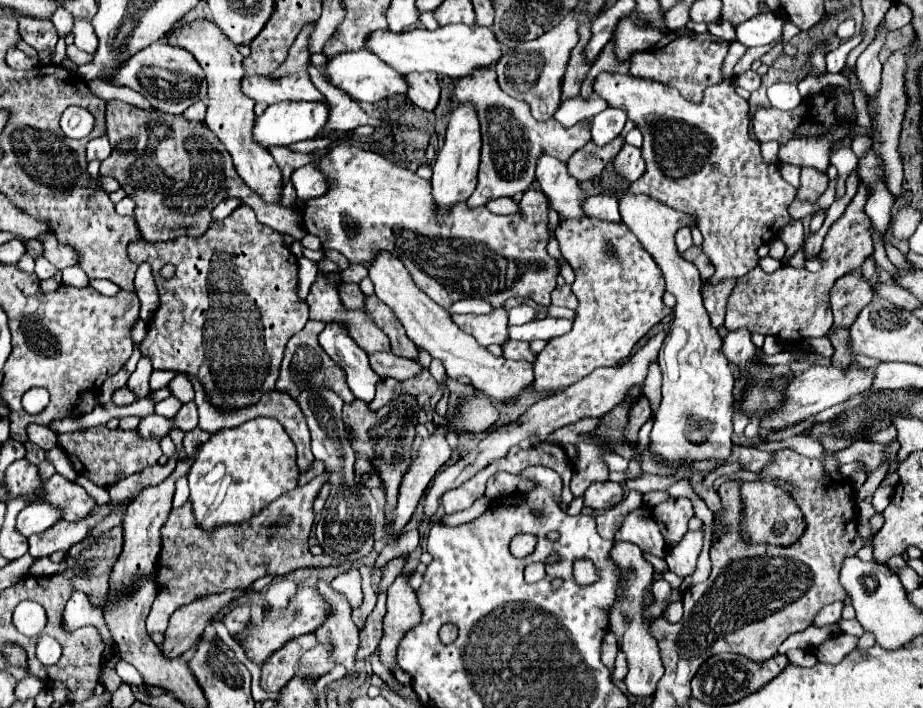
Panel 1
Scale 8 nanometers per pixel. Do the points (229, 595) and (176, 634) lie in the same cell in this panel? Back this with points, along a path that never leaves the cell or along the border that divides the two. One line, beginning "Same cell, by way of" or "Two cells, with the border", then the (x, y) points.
Same cell, by way of (180, 628)

